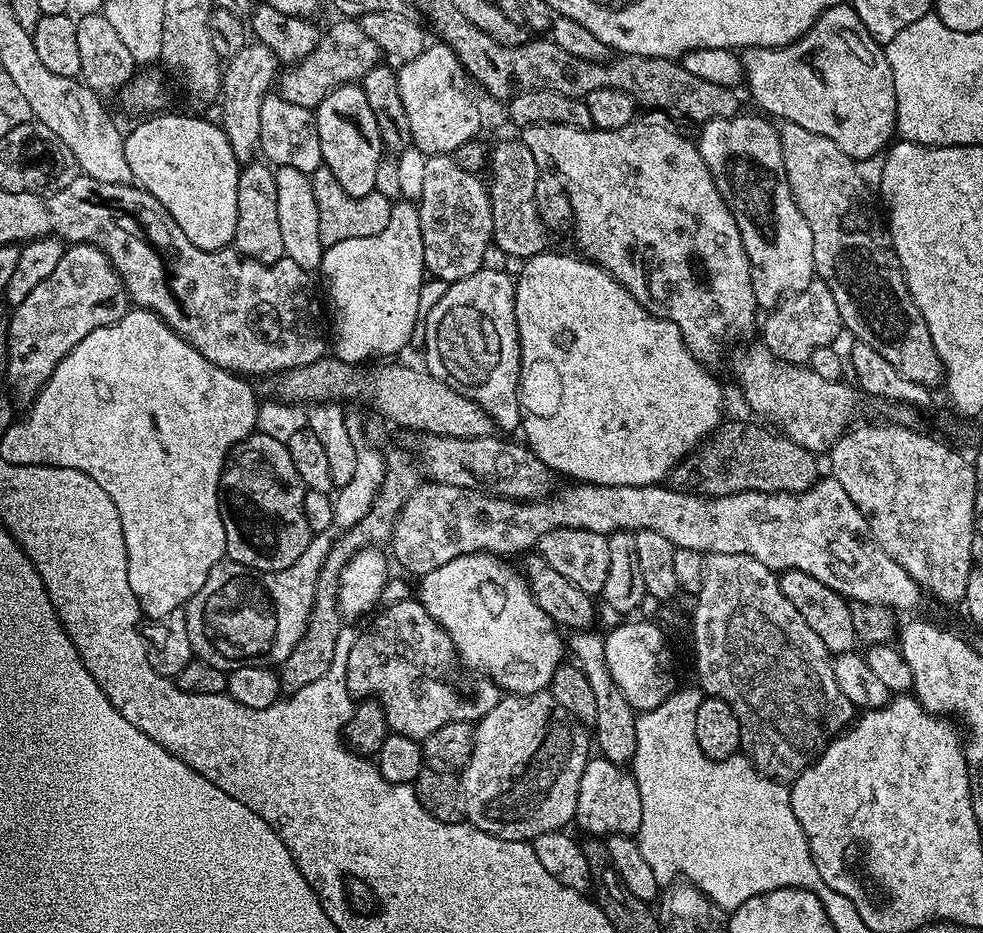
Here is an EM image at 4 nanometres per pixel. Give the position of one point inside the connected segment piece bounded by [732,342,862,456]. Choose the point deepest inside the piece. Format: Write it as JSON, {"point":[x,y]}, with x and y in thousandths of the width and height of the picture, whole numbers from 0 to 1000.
{"point":[827,442]}

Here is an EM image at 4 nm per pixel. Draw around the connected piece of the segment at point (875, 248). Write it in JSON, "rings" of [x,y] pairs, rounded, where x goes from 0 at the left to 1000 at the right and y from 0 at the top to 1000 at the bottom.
{"rings":[[[795,129],[791,140],[804,204],[808,208],[812,225],[816,225],[816,234],[820,234],[820,239],[824,242],[824,251],[828,251],[830,296],[841,307],[844,315],[848,315],[856,348],[862,355],[864,352],[874,368],[889,371],[889,375],[893,375],[893,379],[897,379],[897,384],[901,384],[901,388],[905,388],[905,392],[909,392],[914,401],[926,405],[926,409],[940,412],[946,418],[951,417],[951,412],[955,413],[960,406],[960,389],[950,375],[942,341],[938,341],[922,307],[920,290],[907,266],[907,254],[900,237],[887,220],[888,207],[873,189],[871,173],[852,161],[852,156],[844,152],[844,148],[836,148],[836,144],[820,139],[820,135],[808,135],[808,131]]]}

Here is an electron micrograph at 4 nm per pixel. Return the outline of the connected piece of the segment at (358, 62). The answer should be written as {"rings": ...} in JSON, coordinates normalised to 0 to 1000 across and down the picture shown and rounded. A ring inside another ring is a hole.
{"rings":[[[358,19],[343,20],[343,26],[338,26],[327,38],[323,49],[315,58],[311,58],[307,63],[302,64],[300,69],[290,72],[283,81],[283,102],[291,109],[299,109],[299,114],[316,116],[320,118],[332,105],[334,99],[340,98],[345,90],[360,90],[369,87],[380,71],[388,68],[389,57],[386,49],[369,32],[366,31],[365,25]]]}

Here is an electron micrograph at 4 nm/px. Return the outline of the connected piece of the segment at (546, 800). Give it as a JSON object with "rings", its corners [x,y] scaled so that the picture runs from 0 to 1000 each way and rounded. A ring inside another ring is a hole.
{"rings":[[[561,741],[544,742],[541,746],[510,745],[507,757],[483,773],[482,779],[482,804],[478,817],[467,829],[475,882],[512,900],[545,902],[548,896],[557,896],[585,880],[588,838],[592,838],[592,825],[596,825],[600,814],[600,785],[578,764],[572,752],[562,747]]]}

